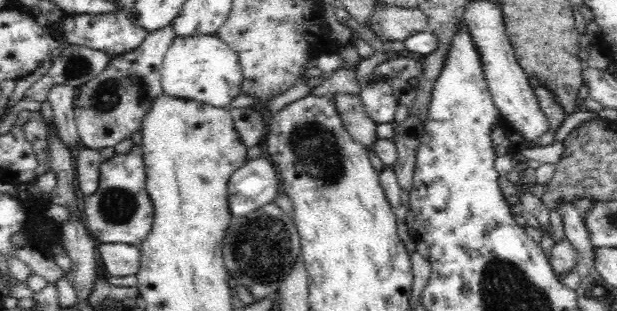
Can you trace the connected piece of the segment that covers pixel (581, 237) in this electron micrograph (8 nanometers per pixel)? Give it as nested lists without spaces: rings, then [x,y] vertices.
[[[561,201],[556,211],[563,219],[563,235],[577,251],[579,251],[579,262],[569,272],[558,279],[571,290],[576,290],[580,280],[583,280],[590,272],[595,272],[594,268],[594,246],[591,244],[589,231],[585,226],[585,220],[581,212],[567,201]]]

